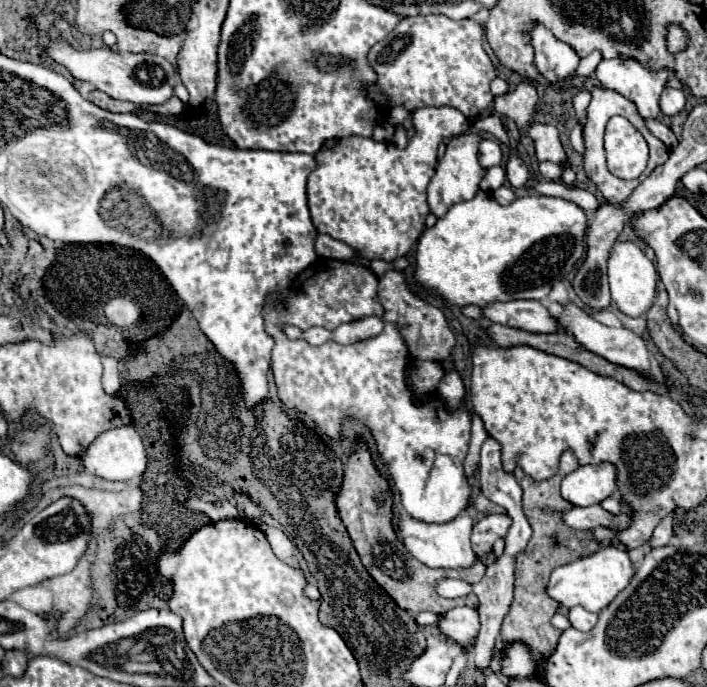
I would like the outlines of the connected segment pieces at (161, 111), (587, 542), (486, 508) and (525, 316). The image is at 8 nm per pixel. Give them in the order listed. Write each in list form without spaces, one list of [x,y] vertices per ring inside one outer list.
[[[170,97],[166,103],[162,103],[162,105],[150,105],[146,109],[154,111],[158,115],[178,115],[178,113],[182,113],[186,109],[186,105],[178,97]]]
[[[566,451],[562,455],[560,471],[546,481],[534,481],[530,477],[526,477],[522,473],[522,469],[516,469],[516,473],[514,473],[516,481],[522,487],[524,513],[526,513],[526,517],[530,517],[534,535],[532,535],[528,547],[524,549],[524,553],[518,553],[518,557],[516,557],[514,601],[512,601],[510,613],[506,617],[506,625],[502,625],[502,643],[504,643],[504,647],[508,647],[510,643],[516,643],[516,641],[524,643],[536,661],[550,657],[558,645],[558,637],[562,635],[562,631],[552,627],[552,623],[550,623],[552,615],[560,607],[558,601],[554,601],[550,595],[546,595],[546,585],[548,585],[552,569],[556,569],[560,565],[568,565],[580,557],[588,557],[600,549],[600,543],[590,535],[590,531],[578,533],[578,531],[566,527],[562,521],[562,511],[570,509],[572,505],[562,499],[560,481],[566,473],[574,471],[576,467],[578,467],[576,457],[572,455],[572,451]]]
[[[484,495],[472,497],[472,499],[470,499],[470,505],[472,505],[474,509],[478,509],[480,513],[484,513],[484,515],[488,515],[488,513],[504,513],[504,509],[502,509],[500,505],[494,505],[494,503],[488,501]]]
[[[494,301],[492,305],[482,307],[482,315],[492,323],[526,329],[530,333],[564,331],[554,325],[554,317],[550,317],[548,309],[542,307],[538,301]]]

